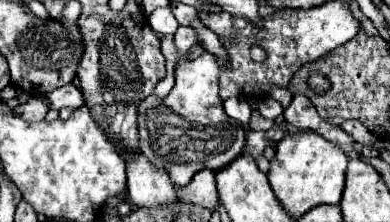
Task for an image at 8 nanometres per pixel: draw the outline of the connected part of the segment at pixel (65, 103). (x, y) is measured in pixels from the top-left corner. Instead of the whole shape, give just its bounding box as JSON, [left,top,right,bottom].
[46,83,84,111]

